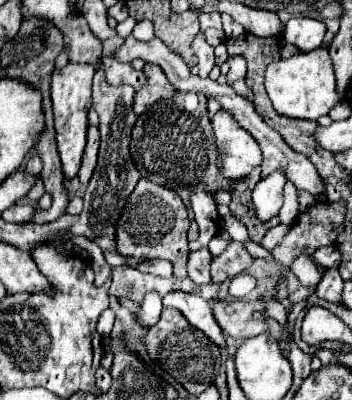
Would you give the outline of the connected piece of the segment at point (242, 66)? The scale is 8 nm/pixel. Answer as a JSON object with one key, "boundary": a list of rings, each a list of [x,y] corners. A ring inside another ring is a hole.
{"boundary":[[[228,56],[228,82],[234,82],[246,74],[246,60],[242,56]]]}

